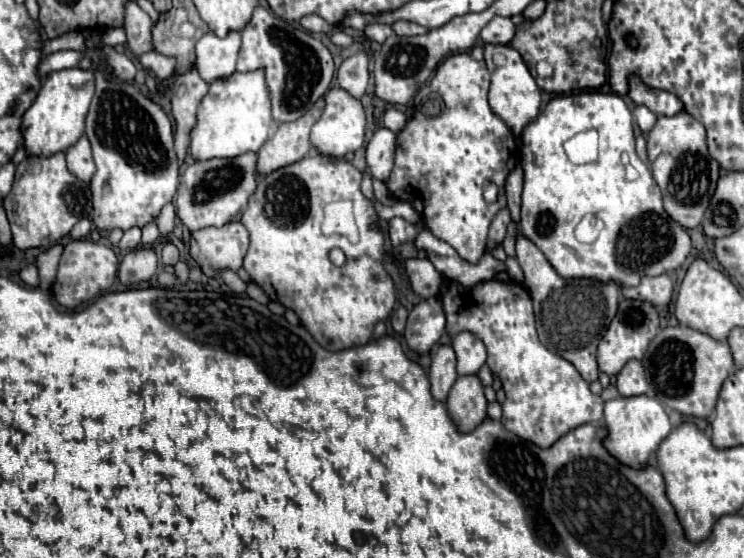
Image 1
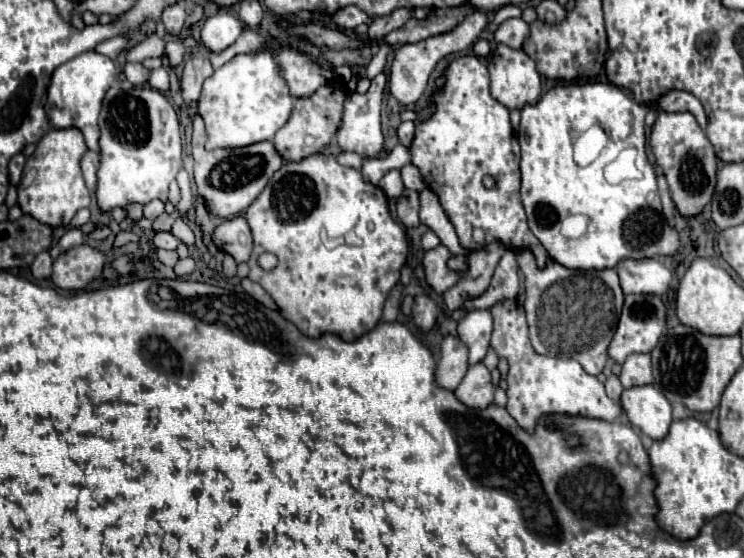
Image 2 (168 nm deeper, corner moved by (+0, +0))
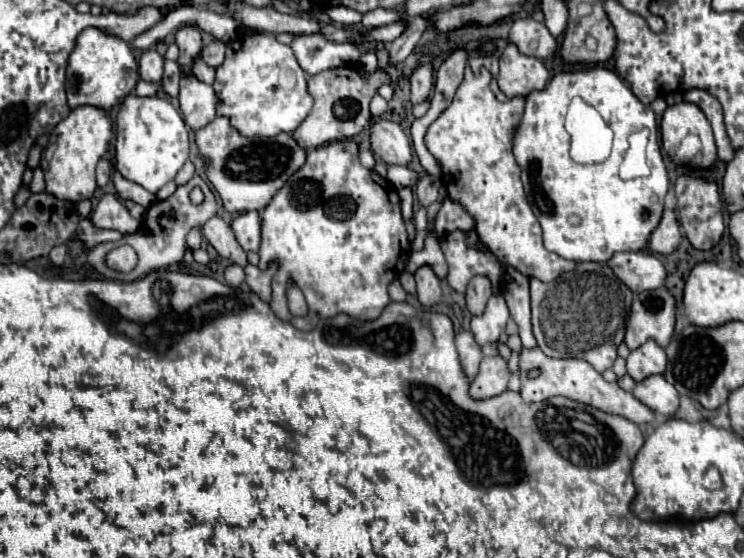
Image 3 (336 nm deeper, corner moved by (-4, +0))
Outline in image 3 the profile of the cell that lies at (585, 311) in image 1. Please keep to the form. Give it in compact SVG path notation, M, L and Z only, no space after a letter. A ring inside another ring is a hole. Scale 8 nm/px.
M579 262L575 270L549 284L531 278L533 334L539 348L553 358L581 358L597 372L611 368L617 358L617 346L625 336L629 310L631 290L605 264Z

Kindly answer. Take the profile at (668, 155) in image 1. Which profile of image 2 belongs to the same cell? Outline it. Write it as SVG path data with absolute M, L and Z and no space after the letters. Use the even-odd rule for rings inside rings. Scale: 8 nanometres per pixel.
M661 112L657 116L657 122L651 128L649 144L655 154L657 164L665 172L671 200L675 202L675 208L679 210L679 214L685 218L699 216L703 212L703 208L711 202L711 196L713 196L717 156L713 152L711 142L705 136L705 132L697 124L697 120L689 112L679 112L679 114Z

